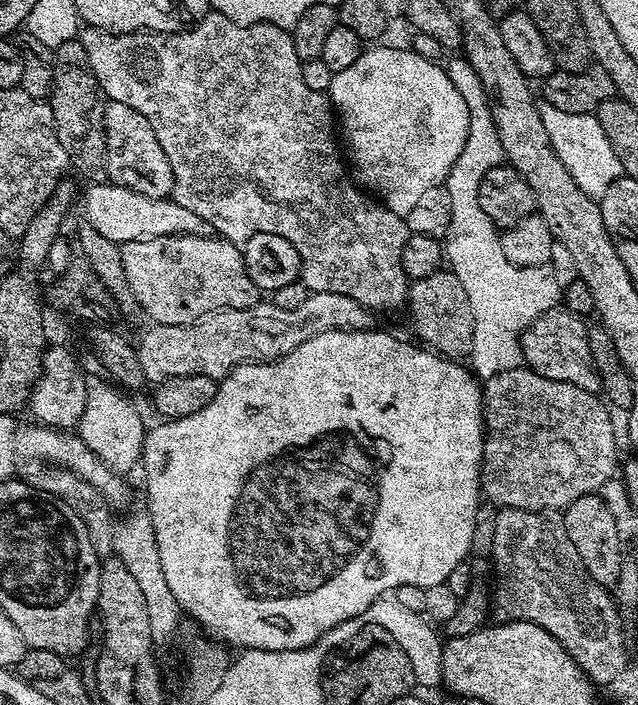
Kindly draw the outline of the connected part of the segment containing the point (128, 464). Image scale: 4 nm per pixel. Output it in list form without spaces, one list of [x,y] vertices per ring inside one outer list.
[[[89,375],[86,379],[86,410],[78,425],[80,440],[86,442],[106,467],[117,474],[125,474],[135,464],[137,467],[146,449],[146,423],[139,410],[123,395],[127,396],[103,375]]]

